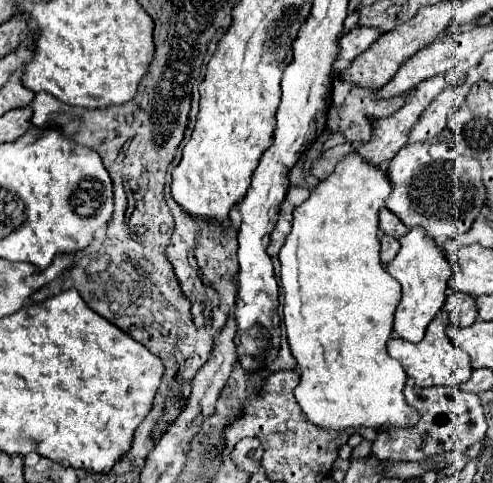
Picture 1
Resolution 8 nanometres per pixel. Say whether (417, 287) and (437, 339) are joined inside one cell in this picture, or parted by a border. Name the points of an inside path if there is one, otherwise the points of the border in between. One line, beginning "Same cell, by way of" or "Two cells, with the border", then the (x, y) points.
Two cells, with the border (394, 331), (398, 332), (399, 336), (405, 340), (414, 343), (420, 342), (425, 337), (427, 326), (431, 323), (431, 320), (444, 309)

